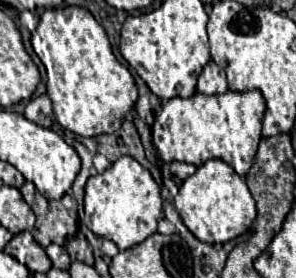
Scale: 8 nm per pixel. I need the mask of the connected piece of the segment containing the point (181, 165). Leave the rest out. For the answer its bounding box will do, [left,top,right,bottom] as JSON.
[170,162,196,180]

